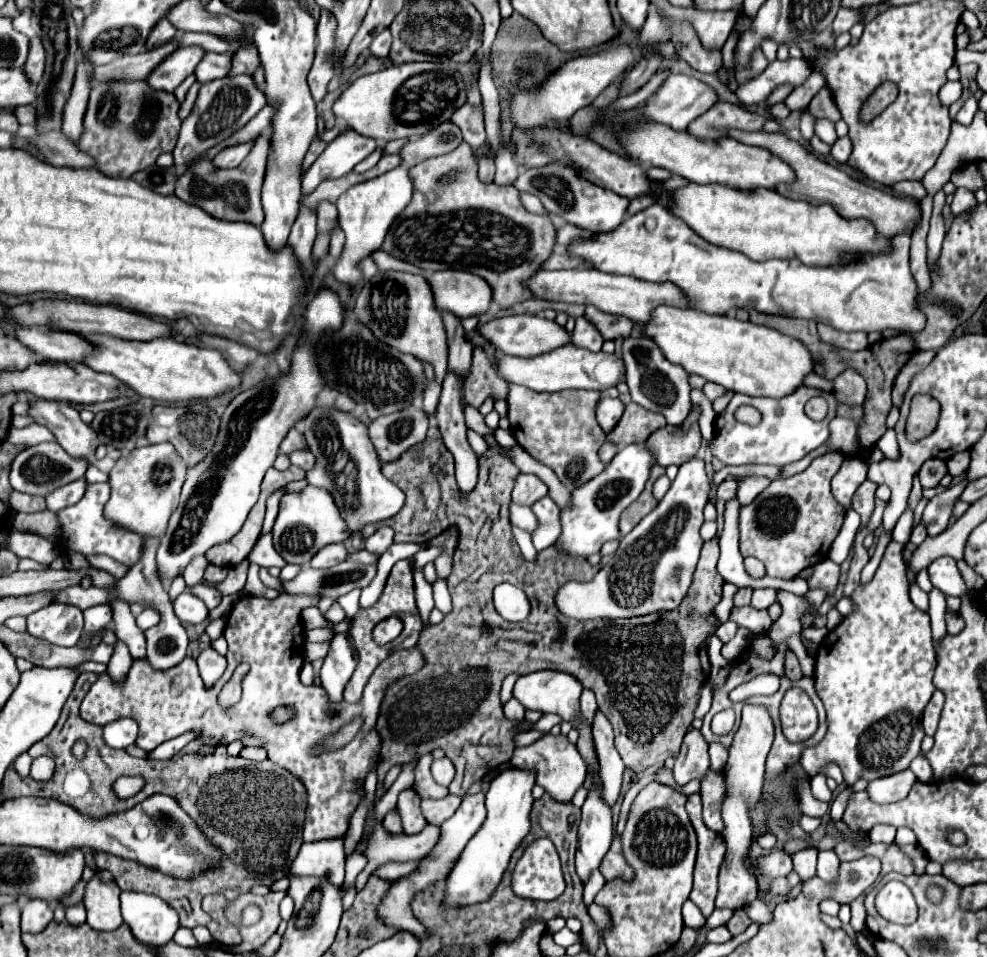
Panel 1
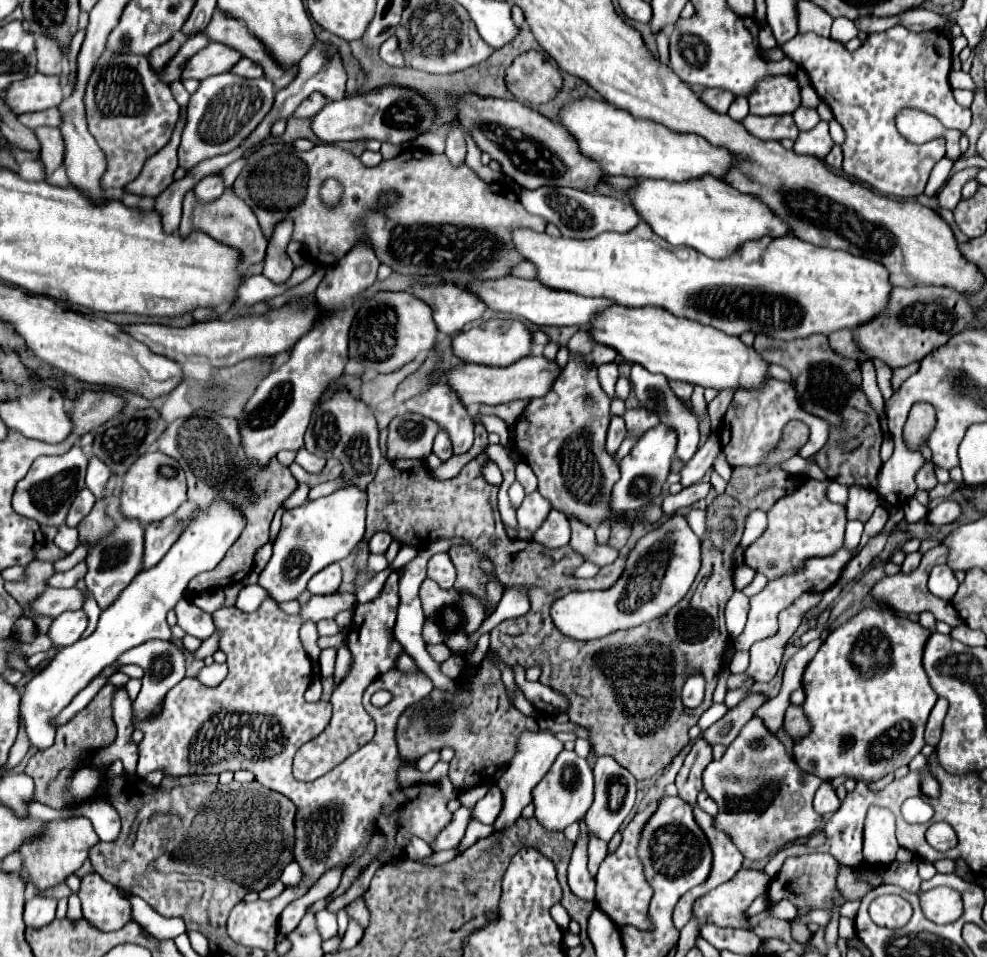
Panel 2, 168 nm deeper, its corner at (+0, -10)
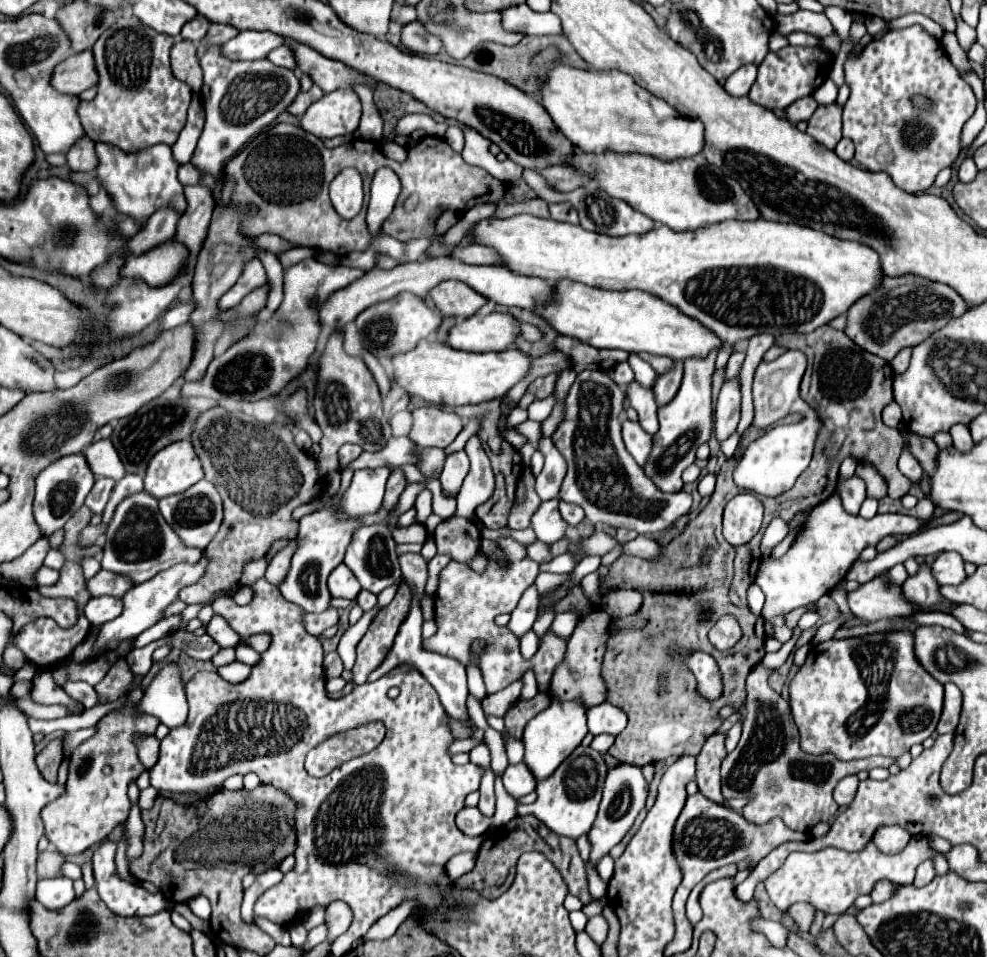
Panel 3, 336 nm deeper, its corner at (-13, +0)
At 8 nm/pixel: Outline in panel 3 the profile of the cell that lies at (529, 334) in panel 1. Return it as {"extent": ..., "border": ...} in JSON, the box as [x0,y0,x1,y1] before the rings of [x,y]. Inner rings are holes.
{"extent":[445,313,519,351],"border":[[[509,313],[473,315],[459,319],[447,333],[445,343],[463,351],[501,351],[519,337],[515,319]]]}

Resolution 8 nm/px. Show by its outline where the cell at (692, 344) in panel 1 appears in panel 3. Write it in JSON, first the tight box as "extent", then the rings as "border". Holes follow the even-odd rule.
{"extent":[533,281,721,359],"border":[[[555,281],[551,283],[553,295],[547,303],[533,309],[545,323],[549,323],[559,335],[573,337],[581,343],[593,345],[597,349],[623,349],[629,353],[653,353],[671,359],[703,357],[709,349],[721,349],[721,339],[707,331],[699,321],[685,317],[675,305],[641,291],[605,291],[593,289],[575,281]]]}

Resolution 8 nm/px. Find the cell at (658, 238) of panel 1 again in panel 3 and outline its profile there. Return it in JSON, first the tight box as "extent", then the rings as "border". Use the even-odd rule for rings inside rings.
{"extent":[469,215,881,369],"border":[[[515,215],[509,219],[481,219],[469,233],[473,243],[491,247],[501,257],[501,265],[515,275],[541,277],[547,281],[571,279],[599,289],[641,289],[663,301],[679,307],[691,319],[711,329],[721,341],[723,349],[717,355],[717,369],[727,365],[729,355],[739,341],[751,339],[759,333],[811,333],[827,325],[837,315],[845,313],[857,297],[873,291],[881,283],[879,257],[863,243],[843,241],[821,231],[813,231],[795,223],[777,221],[721,221],[699,227],[697,231],[673,231],[665,225],[643,233],[641,237],[605,237],[589,233],[579,225],[569,225],[553,219],[537,219],[533,215]]]}

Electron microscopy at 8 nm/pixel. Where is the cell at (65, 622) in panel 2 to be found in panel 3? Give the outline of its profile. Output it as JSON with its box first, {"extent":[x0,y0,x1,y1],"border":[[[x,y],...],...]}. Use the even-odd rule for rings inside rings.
{"extent":[85,597,123,627],"border":[[[93,597],[85,605],[85,615],[95,627],[119,617],[121,611],[123,611],[123,601],[119,597]]]}

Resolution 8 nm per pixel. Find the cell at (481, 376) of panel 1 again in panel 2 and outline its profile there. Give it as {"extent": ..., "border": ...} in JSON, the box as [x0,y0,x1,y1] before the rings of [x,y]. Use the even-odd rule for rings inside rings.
{"extent":[480,401,524,427],"border":[[[512,401],[512,403],[502,403],[502,405],[480,405],[480,415],[496,415],[502,421],[506,421],[508,427],[512,427],[522,411],[524,403],[520,401]]]}

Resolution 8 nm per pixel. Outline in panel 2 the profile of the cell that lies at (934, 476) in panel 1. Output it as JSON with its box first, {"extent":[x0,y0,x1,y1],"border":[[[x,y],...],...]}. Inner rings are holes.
{"extent":[916,463,938,491],"border":[[[930,463],[924,465],[924,467],[918,471],[916,483],[918,483],[918,489],[924,489],[924,491],[930,491],[930,489],[934,489],[934,487],[938,485],[938,479],[936,479],[934,469],[932,469]]]}

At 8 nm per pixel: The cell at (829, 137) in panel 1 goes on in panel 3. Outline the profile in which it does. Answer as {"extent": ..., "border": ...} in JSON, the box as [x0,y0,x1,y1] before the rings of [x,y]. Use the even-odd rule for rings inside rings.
{"extent":[807,103,843,149],"border":[[[839,103],[835,105],[819,105],[813,117],[809,119],[807,135],[811,135],[817,143],[825,145],[827,149],[835,149],[835,145],[841,141],[841,113],[843,107]]]}

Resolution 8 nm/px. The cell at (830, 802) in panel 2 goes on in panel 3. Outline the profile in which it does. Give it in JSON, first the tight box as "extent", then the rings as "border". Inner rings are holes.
{"extent":[833,775,859,807],"border":[[[857,775],[845,777],[845,779],[835,787],[835,793],[833,793],[835,801],[837,801],[841,807],[847,807],[847,805],[853,801],[855,793],[857,793],[857,785],[859,785]]]}

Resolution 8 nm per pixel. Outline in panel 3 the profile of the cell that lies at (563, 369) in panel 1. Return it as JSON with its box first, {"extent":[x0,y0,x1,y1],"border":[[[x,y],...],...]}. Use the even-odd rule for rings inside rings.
{"extent":[391,337,531,407],"border":[[[427,337],[415,349],[391,357],[391,377],[401,389],[405,389],[405,393],[421,397],[427,403],[451,407],[503,397],[527,375],[529,367],[531,359],[515,349],[499,353],[469,353],[451,349],[449,345],[437,341],[437,337]]]}

